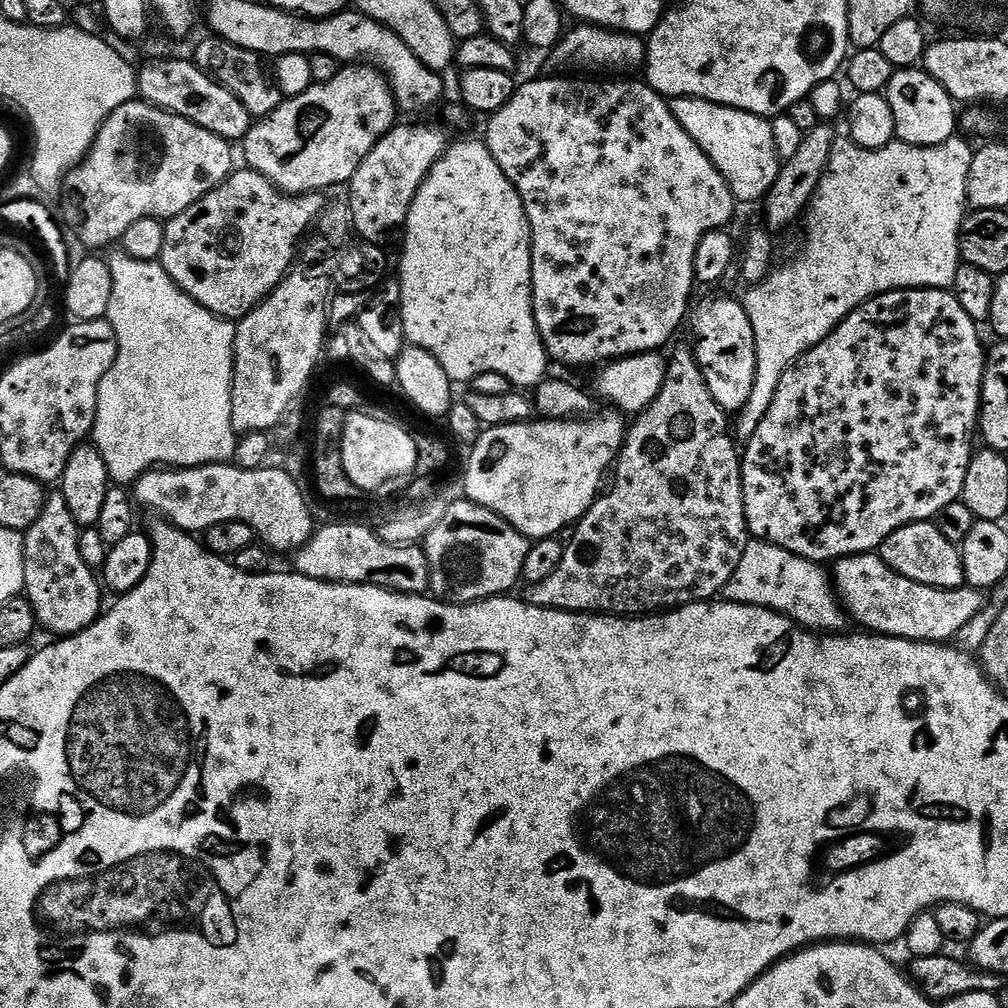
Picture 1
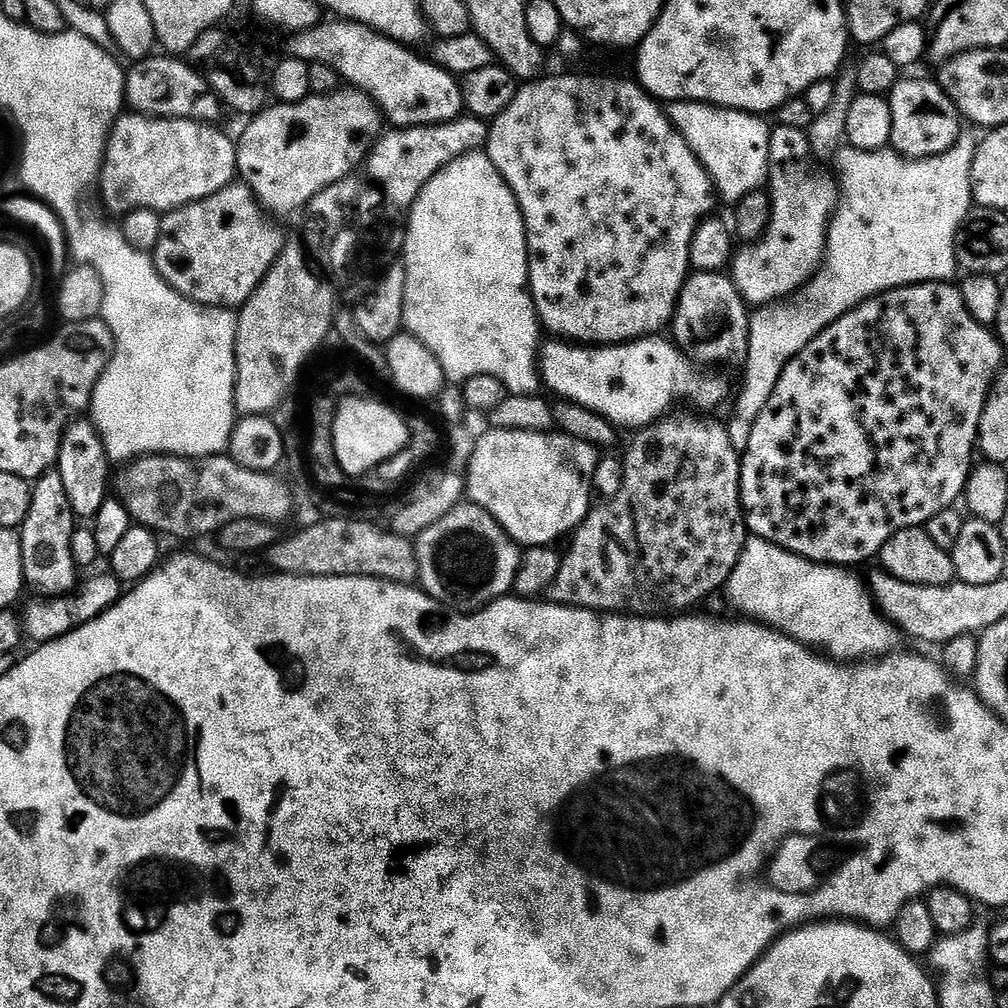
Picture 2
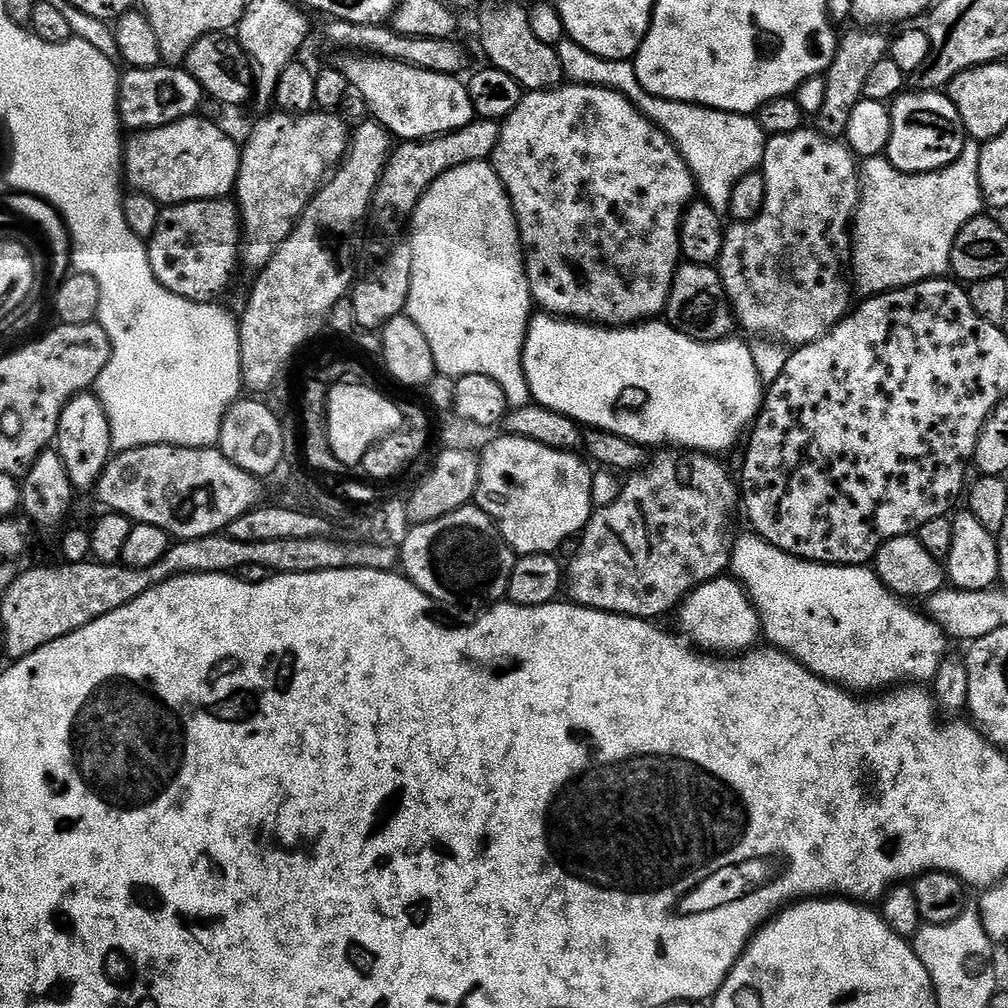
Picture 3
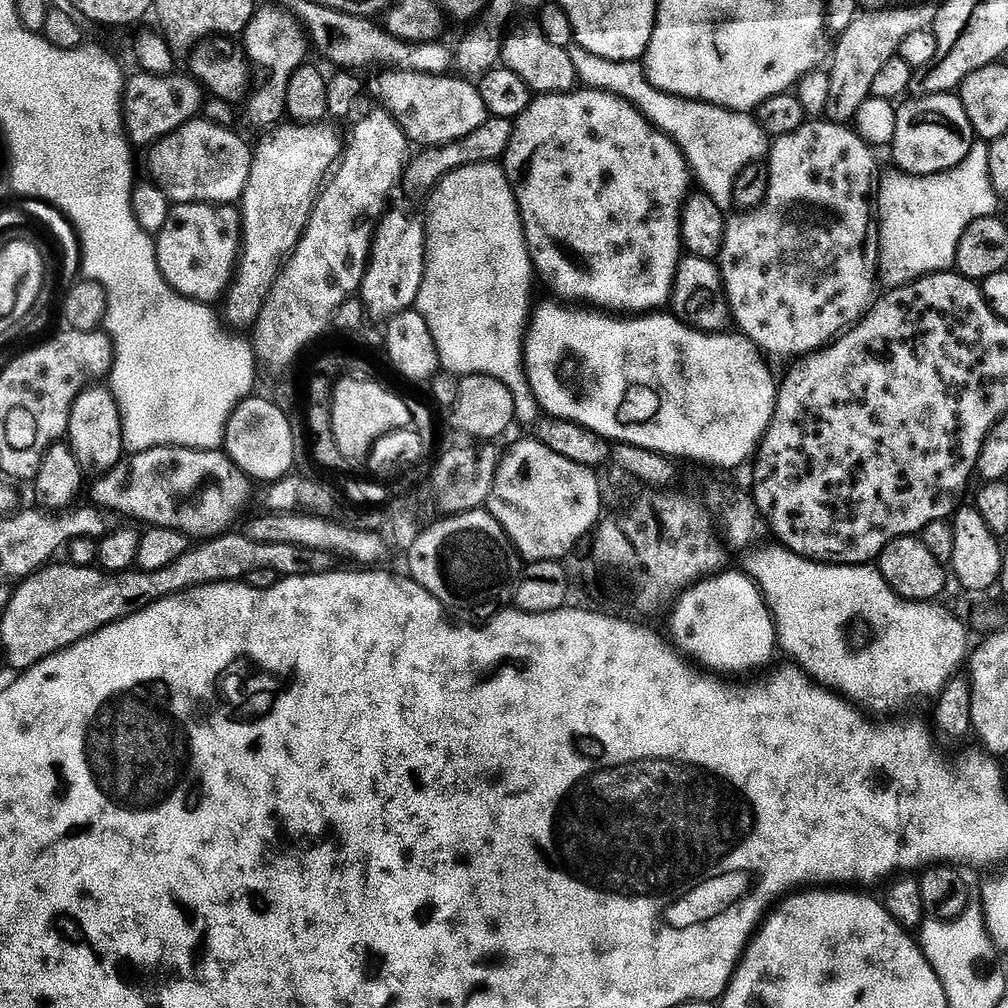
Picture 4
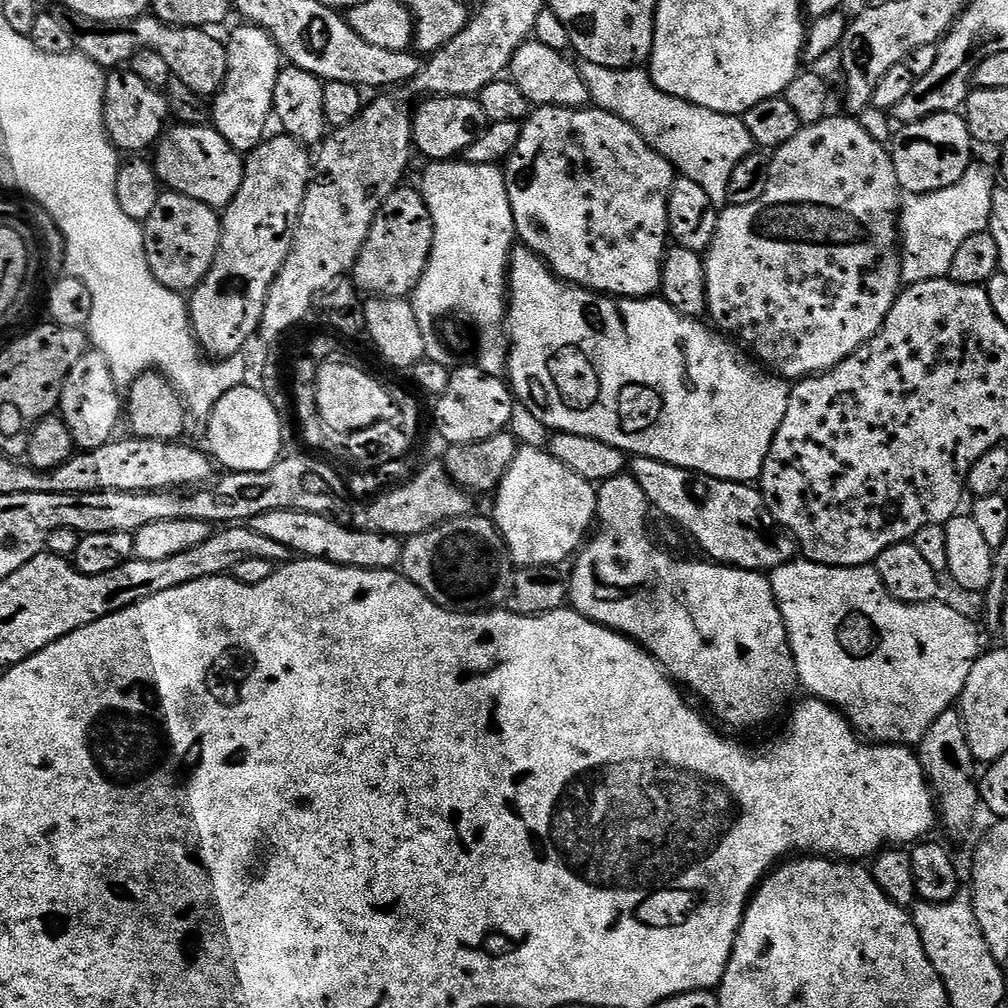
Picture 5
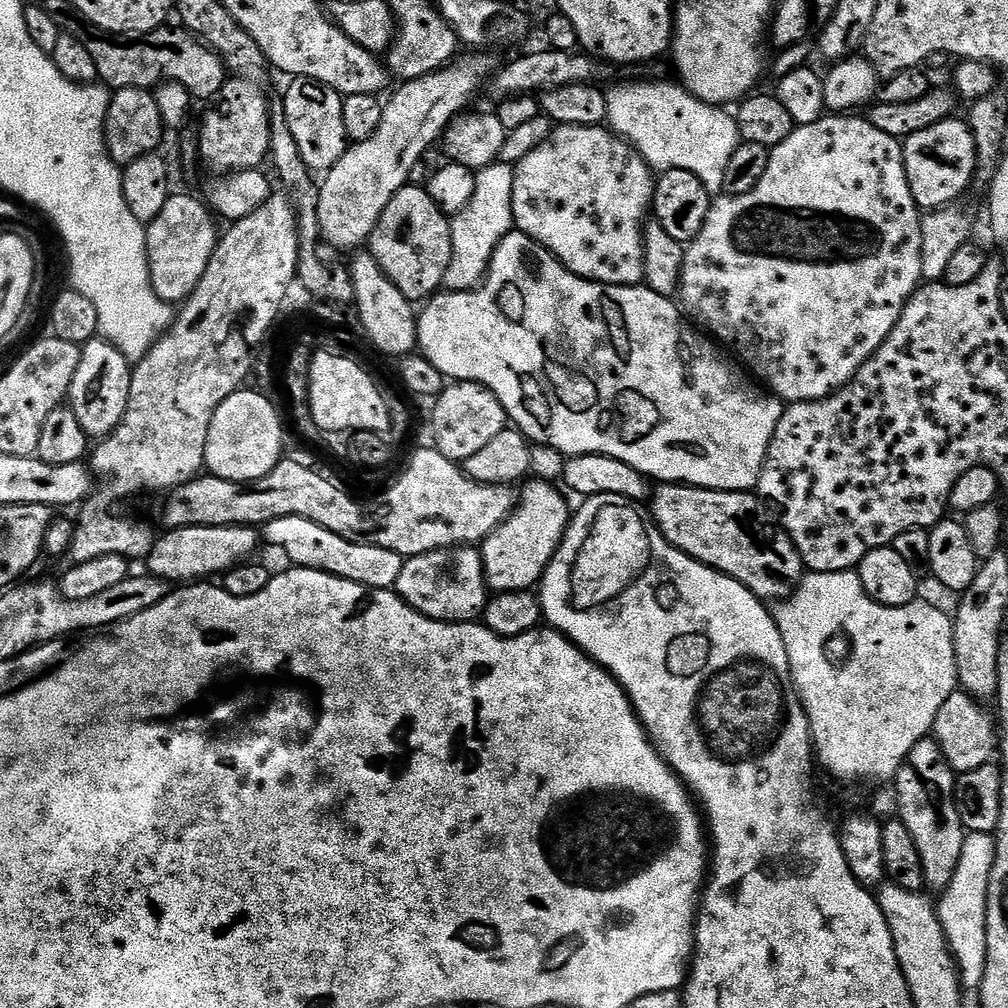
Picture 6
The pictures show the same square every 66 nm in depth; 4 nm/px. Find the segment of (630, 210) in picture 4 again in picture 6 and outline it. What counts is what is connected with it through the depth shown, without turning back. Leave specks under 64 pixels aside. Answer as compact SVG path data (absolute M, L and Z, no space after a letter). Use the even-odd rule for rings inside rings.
M561 123L514 165L512 218L519 231L550 250L574 274L599 284L639 284L646 276L646 236L640 223L644 211L652 207L655 190L654 172L647 161L607 127Z

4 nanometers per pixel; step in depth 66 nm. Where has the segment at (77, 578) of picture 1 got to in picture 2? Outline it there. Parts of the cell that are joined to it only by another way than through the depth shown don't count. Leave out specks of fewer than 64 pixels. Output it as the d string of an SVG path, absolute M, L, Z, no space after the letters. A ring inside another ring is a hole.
M59 471L47 472L39 480L32 484L32 502L30 514L26 516L26 522L20 525L18 531L22 542L22 566L24 567L24 578L29 589L33 588L33 593L44 598L55 598L67 596L76 591L78 587L78 569L74 562L74 534L78 527L78 517L70 506L70 494L66 494L66 482L62 482Z

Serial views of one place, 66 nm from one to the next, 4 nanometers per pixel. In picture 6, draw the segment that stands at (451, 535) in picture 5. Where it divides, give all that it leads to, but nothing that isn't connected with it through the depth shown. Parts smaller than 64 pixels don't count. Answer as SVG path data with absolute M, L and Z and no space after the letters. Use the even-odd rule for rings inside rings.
M460 550L449 555L447 551L425 551L420 556L409 556L394 585L395 591L412 608L424 616L449 622L472 622L485 611L490 599L488 581L484 579L482 556L476 550Z

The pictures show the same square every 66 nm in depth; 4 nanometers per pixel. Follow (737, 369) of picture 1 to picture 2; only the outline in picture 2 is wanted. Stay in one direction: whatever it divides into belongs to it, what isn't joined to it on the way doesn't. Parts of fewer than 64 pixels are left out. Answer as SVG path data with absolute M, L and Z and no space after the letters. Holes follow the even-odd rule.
M697 272L689 275L688 281L680 291L680 301L676 303L676 314L672 317L670 325L671 335L675 343L697 365L712 366L708 364L736 364L748 355L748 322L750 319L749 305L744 303L736 283L731 275L724 272Z

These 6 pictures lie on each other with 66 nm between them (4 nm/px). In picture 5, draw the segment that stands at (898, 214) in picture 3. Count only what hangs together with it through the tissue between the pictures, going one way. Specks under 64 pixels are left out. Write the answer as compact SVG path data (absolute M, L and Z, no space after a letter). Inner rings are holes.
M973 162L954 186L927 192L925 196L909 195L901 203L898 217L902 245L900 279L905 285L947 277L958 246L962 246L970 234L987 229L992 213L992 194L998 184L994 172L993 176L986 165Z

